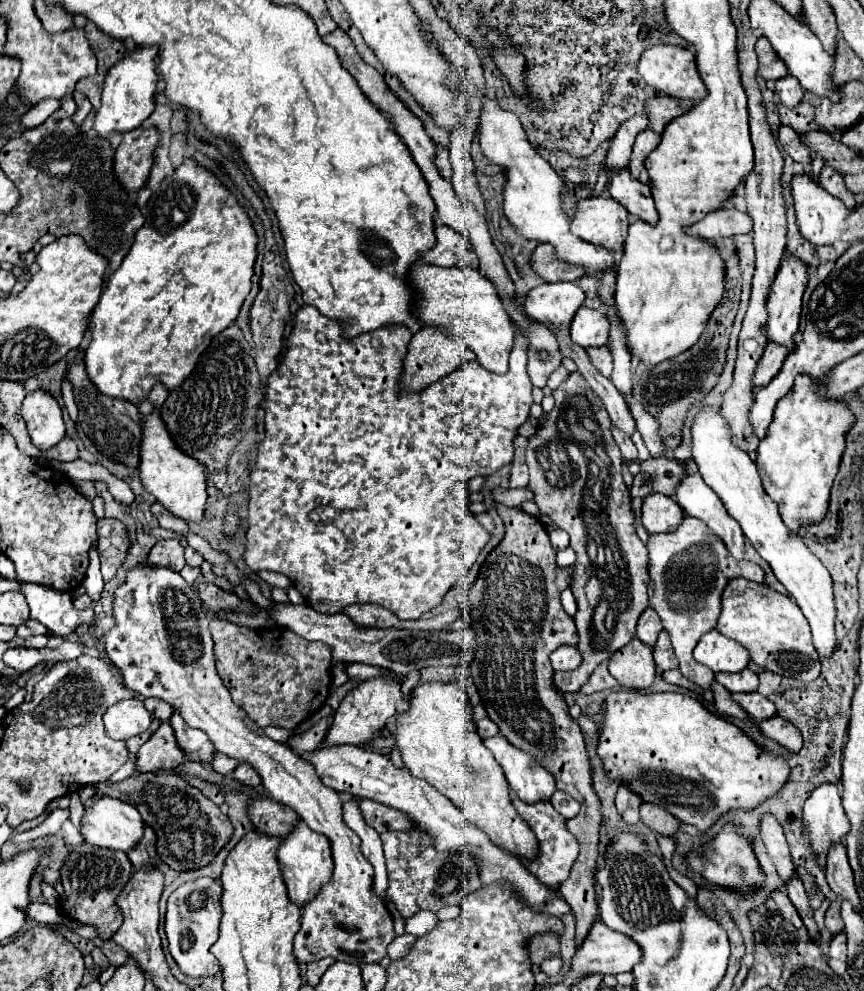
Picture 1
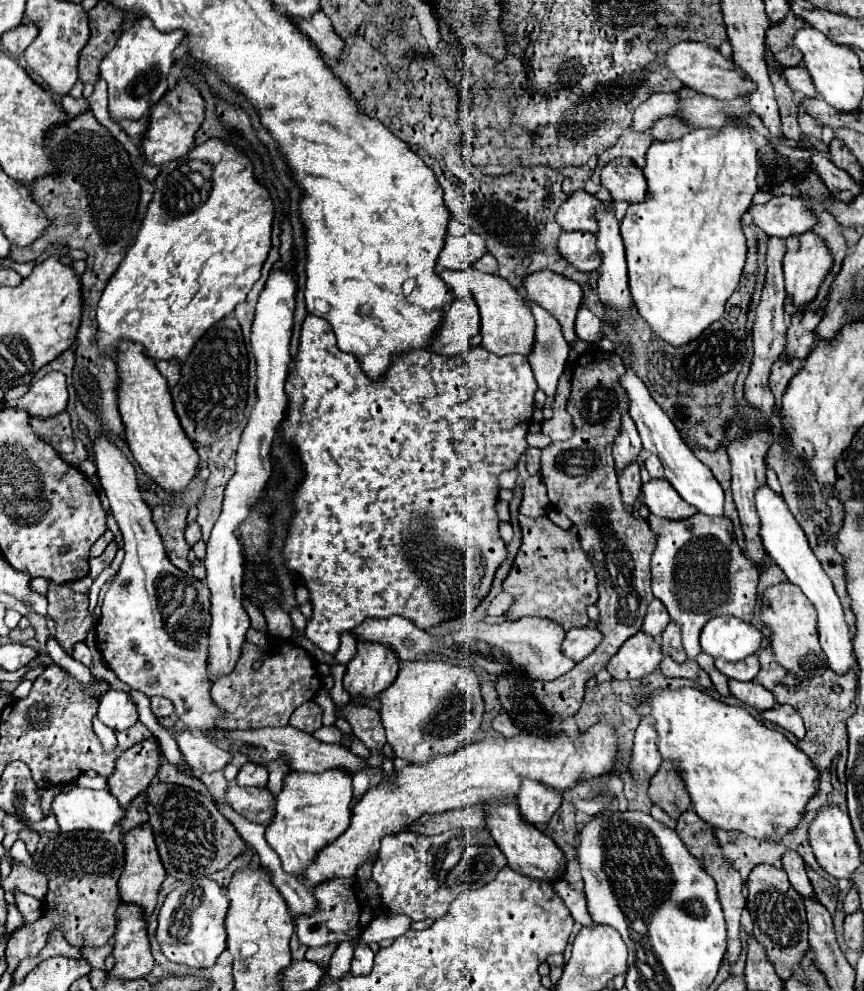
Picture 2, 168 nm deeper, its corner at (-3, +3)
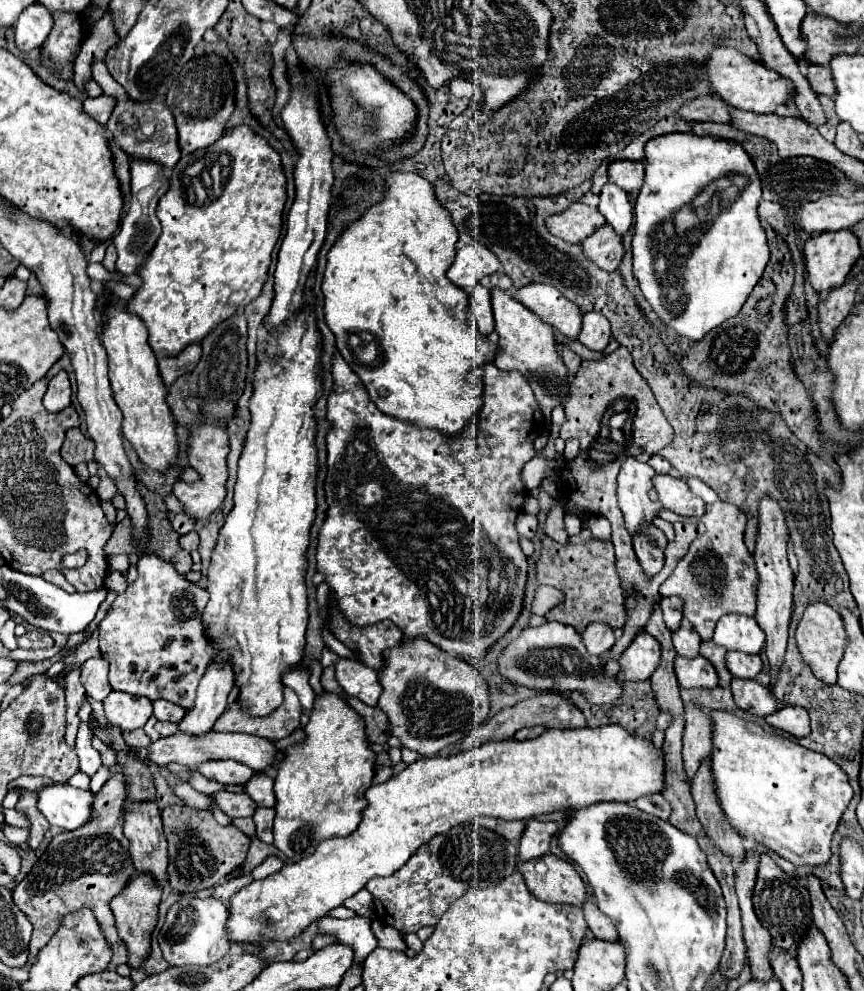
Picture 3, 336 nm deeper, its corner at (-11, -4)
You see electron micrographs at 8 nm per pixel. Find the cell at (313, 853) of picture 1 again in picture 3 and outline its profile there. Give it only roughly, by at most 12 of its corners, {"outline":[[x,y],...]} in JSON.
{"outline":[[315,700],[275,778],[289,862],[361,822],[375,774],[361,716]]}

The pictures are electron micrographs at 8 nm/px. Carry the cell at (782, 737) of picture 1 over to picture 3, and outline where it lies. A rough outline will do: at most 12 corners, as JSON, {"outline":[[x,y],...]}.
{"outline":[[783,706],[765,722],[791,736],[811,734],[801,706]]}

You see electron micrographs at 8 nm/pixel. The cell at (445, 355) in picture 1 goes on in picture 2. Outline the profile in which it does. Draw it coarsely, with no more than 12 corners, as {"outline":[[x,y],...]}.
{"outline":[[473,297],[455,299],[429,351],[457,355],[479,333]]}

